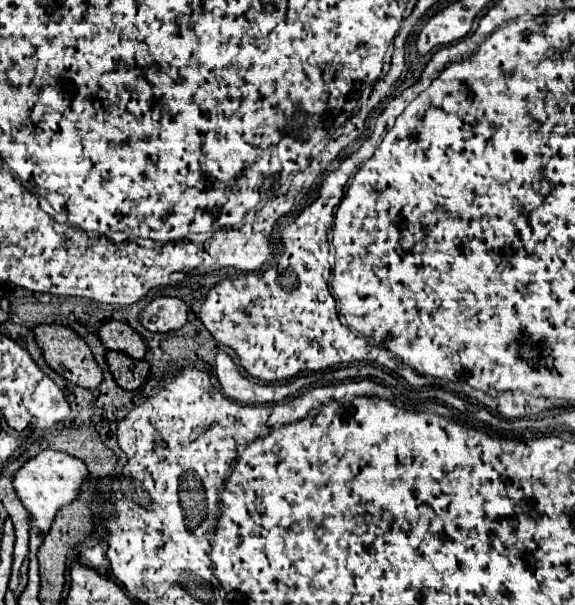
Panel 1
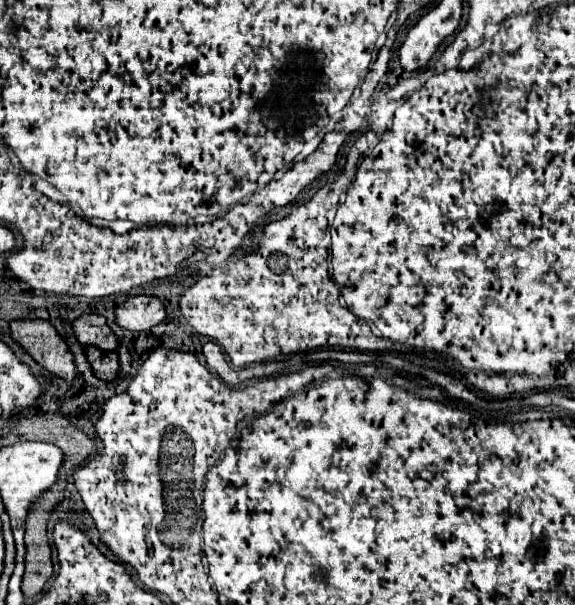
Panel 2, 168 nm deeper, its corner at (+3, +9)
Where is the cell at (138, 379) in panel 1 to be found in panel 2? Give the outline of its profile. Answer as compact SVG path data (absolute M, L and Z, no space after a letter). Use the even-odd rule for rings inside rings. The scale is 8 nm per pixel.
M84 346L88 364L94 370L94 376L100 380L114 380L118 374L118 354L116 352L100 352L98 348L88 348Z

